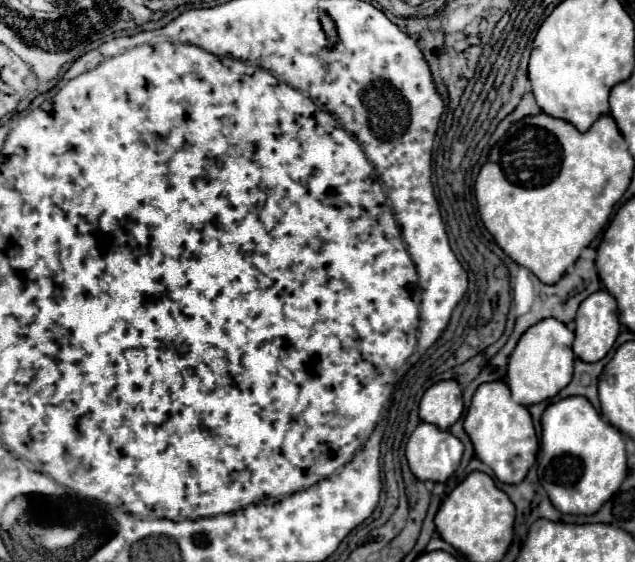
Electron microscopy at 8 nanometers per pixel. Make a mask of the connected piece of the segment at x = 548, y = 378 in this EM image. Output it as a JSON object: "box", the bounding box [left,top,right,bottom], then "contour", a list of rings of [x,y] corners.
{"box":[506,318,574,406],"contour":[[[546,318],[528,328],[508,360],[506,384],[512,392],[512,400],[522,406],[532,406],[554,398],[572,380],[574,352],[572,352],[574,332],[568,330],[556,318]]]}

